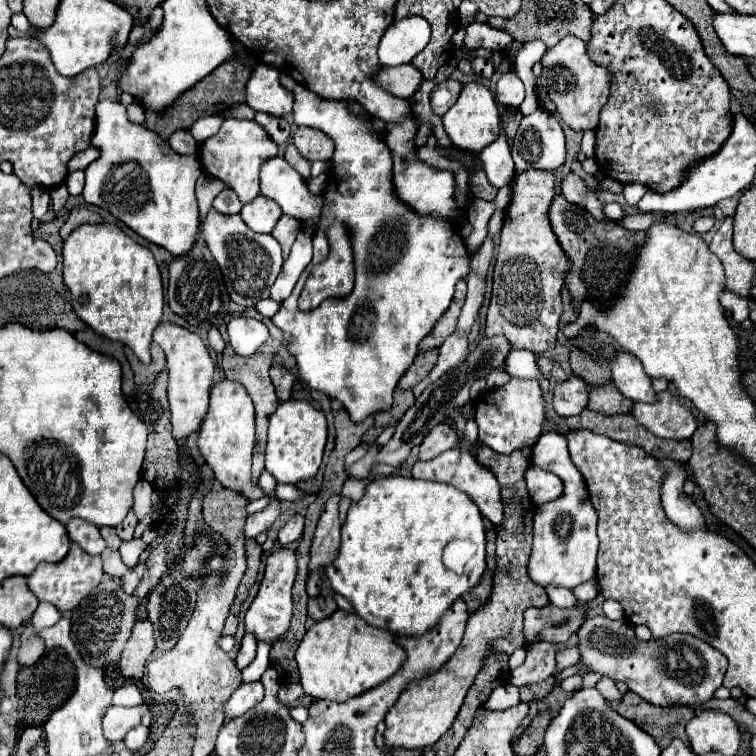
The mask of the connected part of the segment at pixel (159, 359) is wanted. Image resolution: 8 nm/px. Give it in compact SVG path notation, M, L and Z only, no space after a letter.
M152 342L152 346L150 346L150 352L152 352L152 362L148 364L148 366L144 366L144 364L140 364L132 354L128 356L128 362L130 362L130 366L132 366L132 370L134 370L134 378L136 378L136 384L150 384L162 370L164 370L164 364L166 364L166 358L164 358L164 352L162 352L162 348L156 344L156 342Z

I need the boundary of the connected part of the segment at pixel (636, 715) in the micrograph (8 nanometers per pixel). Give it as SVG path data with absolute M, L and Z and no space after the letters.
M626 692L622 700L608 702L612 710L616 710L620 716L632 720L642 730L654 736L656 744L660 748L666 748L672 738L680 738L684 744L688 744L686 736L686 722L696 714L690 706L670 706L670 708L656 708L642 700L638 694Z

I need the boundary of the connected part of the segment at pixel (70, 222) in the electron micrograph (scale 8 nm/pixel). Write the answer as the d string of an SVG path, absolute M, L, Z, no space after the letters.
M76 206L76 208L72 208L70 218L68 218L68 220L64 222L64 226L60 228L60 236L66 240L74 228L78 228L80 224L86 224L86 222L98 224L98 222L102 222L102 216L100 216L98 212L94 212L94 210L88 210L86 206Z

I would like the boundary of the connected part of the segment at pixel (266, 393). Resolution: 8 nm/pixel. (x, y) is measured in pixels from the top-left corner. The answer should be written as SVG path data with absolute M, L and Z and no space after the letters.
M246 308L246 310L240 312L240 314L258 318L258 320L262 320L264 324L268 324L268 328L270 328L270 340L268 340L254 356L242 358L242 356L234 354L234 350L232 350L230 346L226 346L224 352L222 352L222 368L224 368L226 378L240 382L240 384L248 390L248 394L250 394L250 398L252 398L252 402L254 402L254 408L256 408L256 446L254 446L254 460L252 460L252 482L256 484L258 478L260 478L260 474L262 474L262 470L264 470L264 450L266 450L268 418L270 418L270 414L272 414L272 412L276 410L276 406L278 406L278 398L276 398L276 392L274 392L274 384L272 384L272 380L270 380L270 376L268 376L268 370L272 368L272 358L274 358L274 354L284 346L284 334L270 322L270 318L258 314L258 310L254 310L254 308Z

